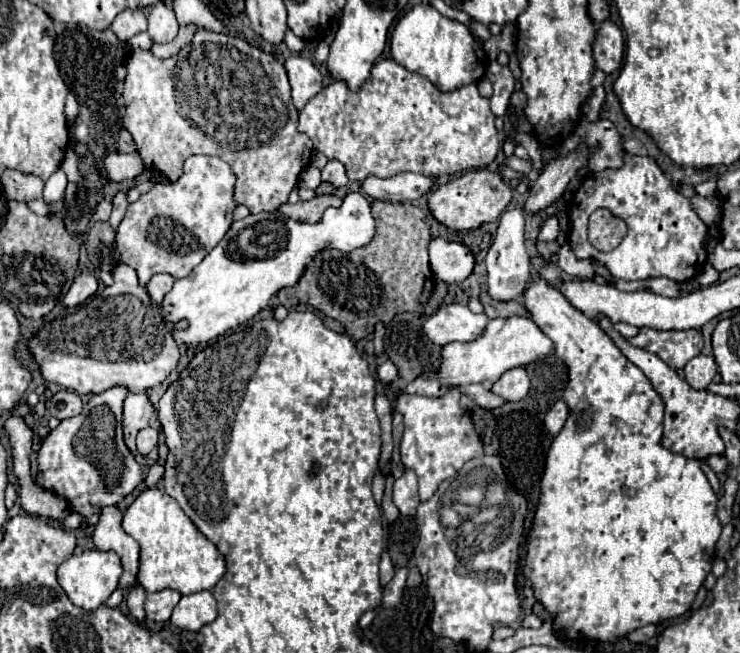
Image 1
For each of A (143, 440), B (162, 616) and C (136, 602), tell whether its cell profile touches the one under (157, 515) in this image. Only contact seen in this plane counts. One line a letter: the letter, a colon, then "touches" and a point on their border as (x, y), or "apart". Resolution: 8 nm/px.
A: apart
B: touches (166, 588)
C: touches (142, 586)

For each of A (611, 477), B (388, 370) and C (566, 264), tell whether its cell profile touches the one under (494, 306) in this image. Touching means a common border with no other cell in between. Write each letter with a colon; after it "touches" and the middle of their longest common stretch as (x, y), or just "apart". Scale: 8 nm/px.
A: touches (524, 306)
B: apart
C: apart

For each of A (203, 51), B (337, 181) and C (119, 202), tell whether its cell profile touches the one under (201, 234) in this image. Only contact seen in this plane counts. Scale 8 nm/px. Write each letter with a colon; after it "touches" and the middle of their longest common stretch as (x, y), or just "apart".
A: touches (220, 158)
B: apart
C: touches (123, 216)

